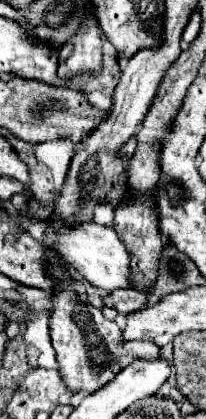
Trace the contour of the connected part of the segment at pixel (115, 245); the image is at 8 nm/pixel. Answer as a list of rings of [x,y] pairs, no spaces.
[[[96,222],[62,224],[62,228],[56,232],[46,228],[42,244],[52,248],[68,266],[76,268],[84,276],[84,280],[88,280],[92,286],[98,286],[106,292],[114,292],[118,288],[130,288],[128,252],[112,228],[100,226]]]

